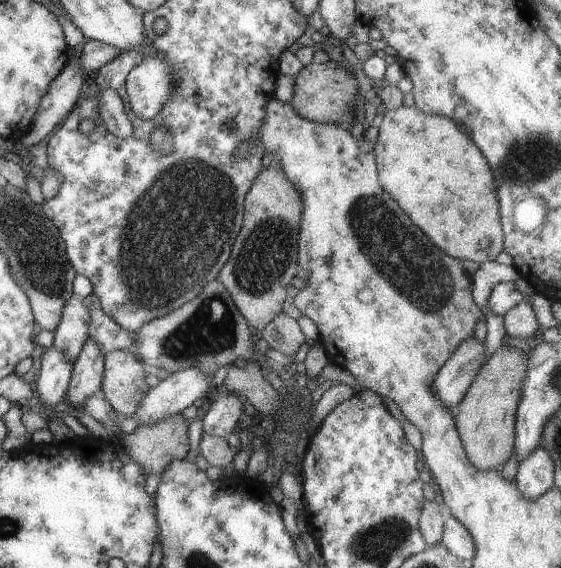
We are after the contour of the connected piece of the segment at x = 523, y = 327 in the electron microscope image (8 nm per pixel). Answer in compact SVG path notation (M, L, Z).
M530 301L516 304L514 308L506 312L504 318L507 340L509 338L528 338L539 334L541 330Z

